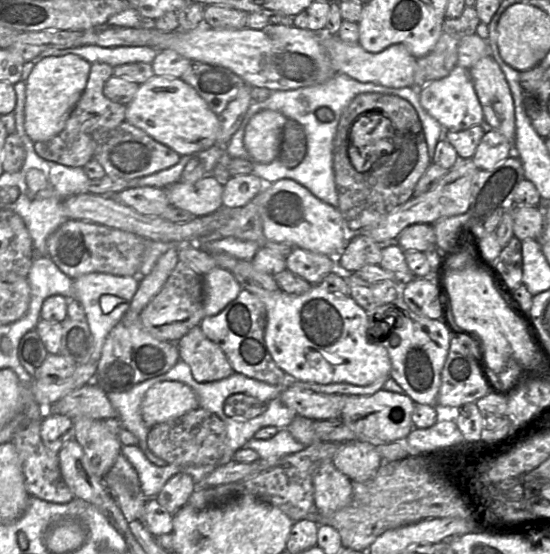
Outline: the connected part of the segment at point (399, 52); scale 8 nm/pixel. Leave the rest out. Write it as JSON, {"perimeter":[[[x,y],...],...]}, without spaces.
{"perimeter":[[[325,29],[319,31],[318,35],[336,73],[344,73],[362,83],[374,83],[390,88],[414,86],[417,59],[403,44],[394,44],[379,53],[370,53],[358,43],[346,43],[337,35],[329,34]]]}

